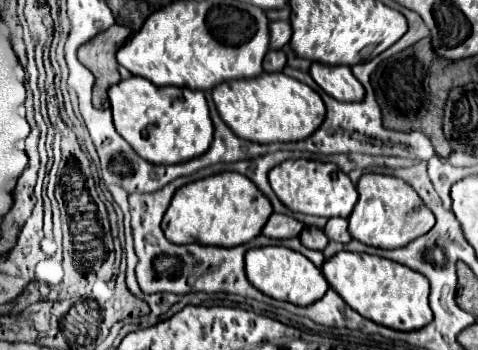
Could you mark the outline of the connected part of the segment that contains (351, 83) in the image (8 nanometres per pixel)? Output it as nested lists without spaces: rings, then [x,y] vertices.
[[[312,63],[312,79],[338,101],[360,101],[364,97],[362,83],[352,75],[350,67],[330,67],[324,63]]]

